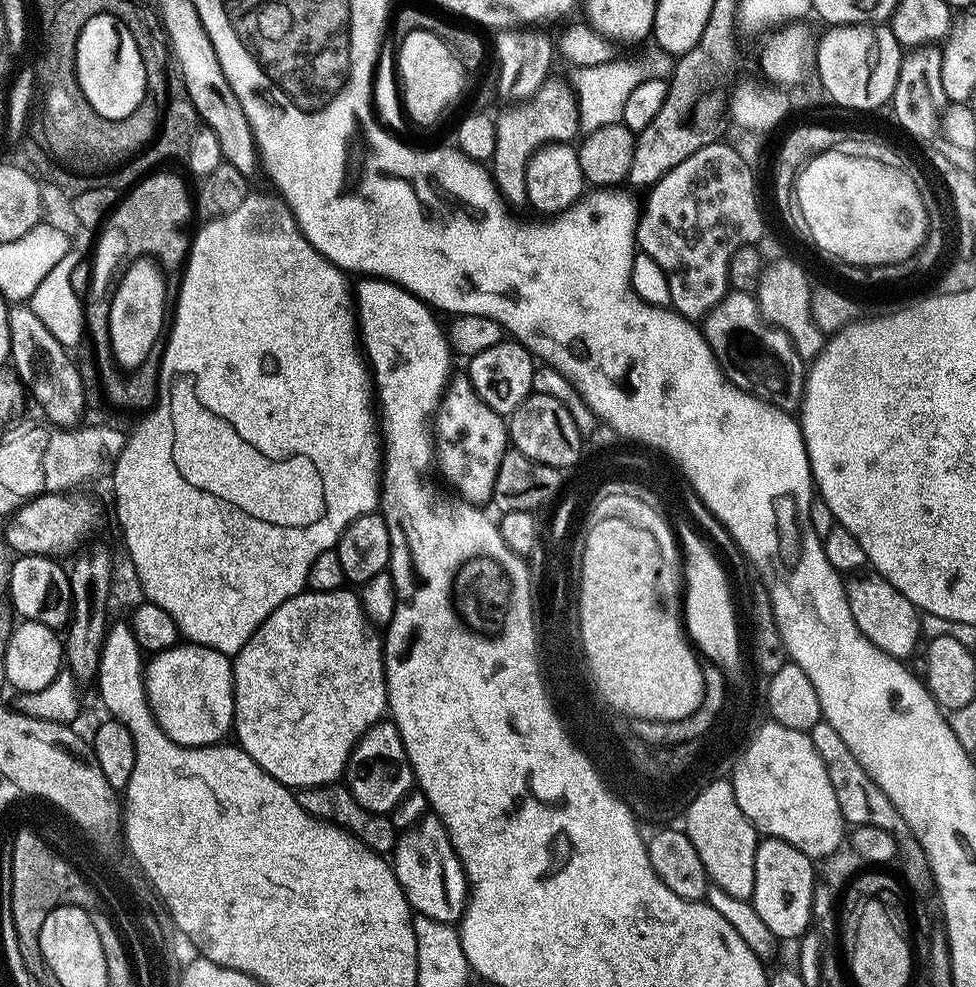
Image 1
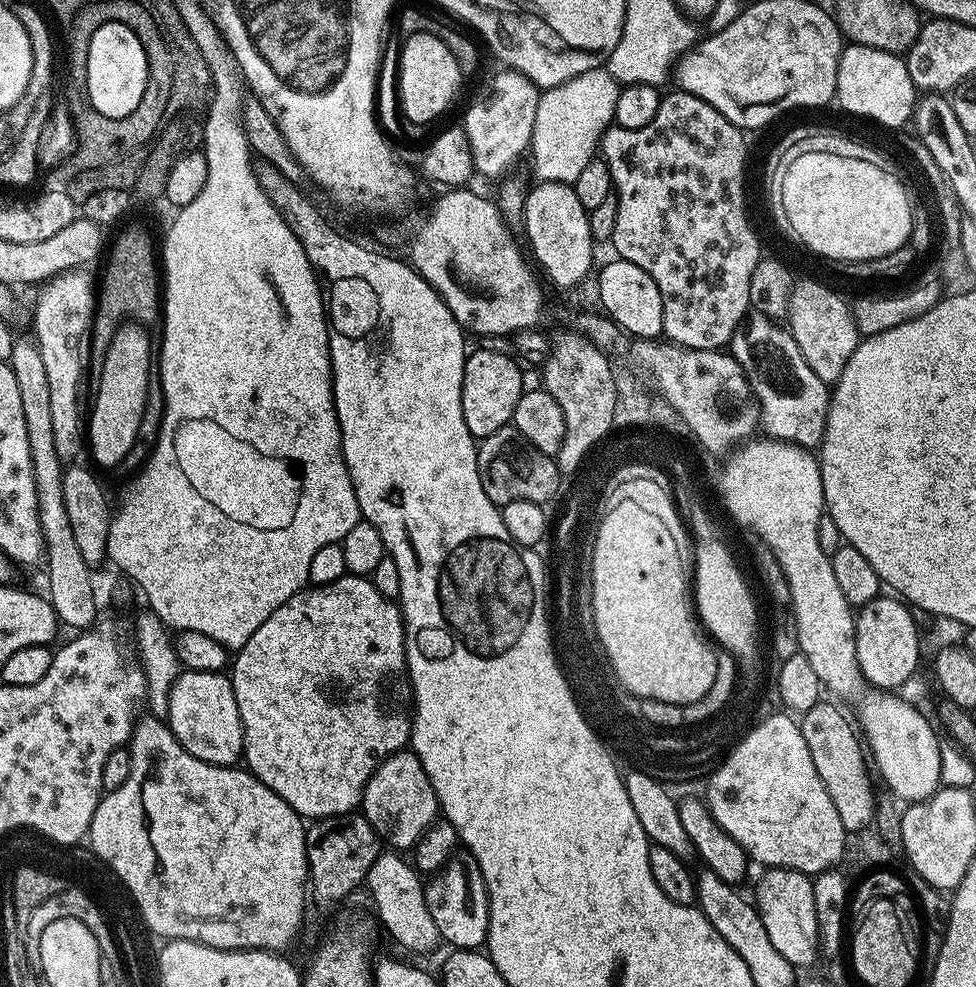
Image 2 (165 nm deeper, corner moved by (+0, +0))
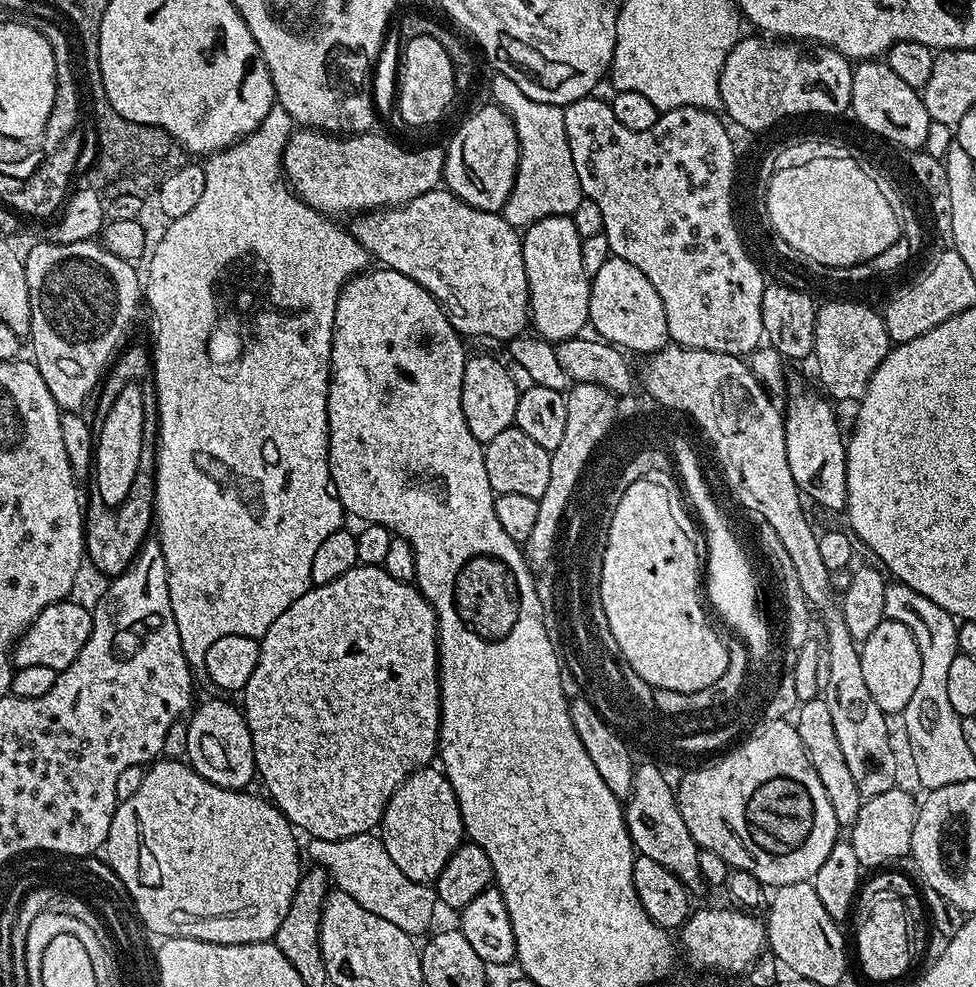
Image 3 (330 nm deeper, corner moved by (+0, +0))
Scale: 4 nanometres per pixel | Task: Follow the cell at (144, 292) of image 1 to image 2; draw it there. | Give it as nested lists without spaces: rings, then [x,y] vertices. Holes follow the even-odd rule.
[[[121,323],[112,336],[106,350],[106,362],[102,366],[100,388],[96,392],[96,405],[92,417],[87,417],[86,444],[92,447],[92,456],[104,468],[120,464],[128,451],[138,444],[139,424],[146,406],[148,379],[151,372],[151,354],[154,344],[144,328],[136,324]],[[89,424],[89,428],[88,428]]]

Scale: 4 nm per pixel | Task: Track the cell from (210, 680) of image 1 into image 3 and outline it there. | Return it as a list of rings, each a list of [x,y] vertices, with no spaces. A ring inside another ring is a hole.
[[[208,700],[198,708],[191,713],[192,721],[189,722],[188,733],[184,736],[191,768],[202,778],[223,788],[247,789],[257,771],[252,749],[252,732],[244,721],[243,711],[237,705],[235,708],[224,700]]]

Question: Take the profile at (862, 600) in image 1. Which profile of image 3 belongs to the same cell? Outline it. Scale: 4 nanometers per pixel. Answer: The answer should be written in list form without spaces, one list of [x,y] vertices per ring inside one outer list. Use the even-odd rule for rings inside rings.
[[[886,618],[878,626],[878,630],[870,634],[870,638],[863,640],[859,649],[862,675],[866,677],[866,686],[870,689],[874,702],[878,702],[885,714],[903,713],[922,678],[922,658],[918,642],[914,642],[914,638],[906,630],[906,626],[902,626],[902,622]]]

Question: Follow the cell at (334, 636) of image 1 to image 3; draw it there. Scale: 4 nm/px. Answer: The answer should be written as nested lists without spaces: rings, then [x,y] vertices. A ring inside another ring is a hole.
[[[366,564],[357,566],[342,574],[329,584],[318,584],[308,589],[266,630],[260,640],[260,657],[258,666],[254,666],[254,674],[250,674],[250,682],[246,682],[242,693],[242,711],[244,721],[252,732],[252,749],[256,759],[256,771],[259,779],[264,779],[268,787],[267,795],[271,803],[301,833],[309,832],[309,837],[318,840],[344,840],[348,836],[362,836],[371,833],[379,825],[382,814],[386,810],[388,800],[398,790],[398,786],[412,772],[419,768],[427,768],[437,759],[440,743],[440,682],[438,679],[438,633],[436,630],[436,612],[430,602],[412,584],[398,582],[398,578],[390,578],[382,566]],[[296,724],[308,724],[308,728],[320,728],[320,724],[332,724],[332,728],[340,728],[340,732],[348,732],[348,740],[344,744],[304,744],[304,740],[296,740]]]

